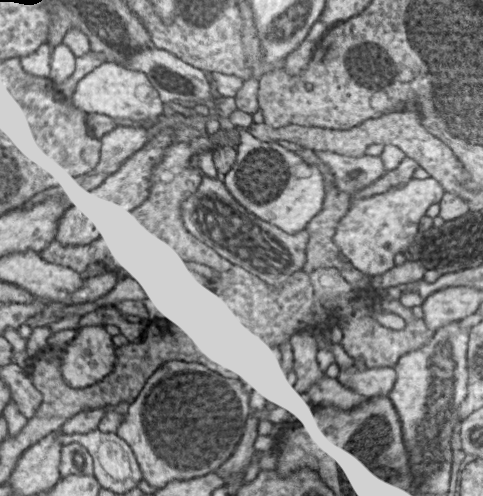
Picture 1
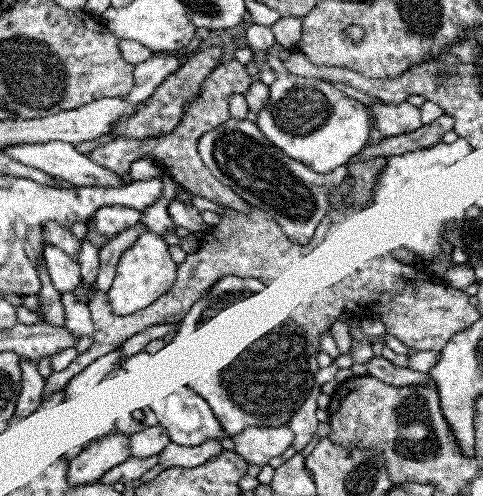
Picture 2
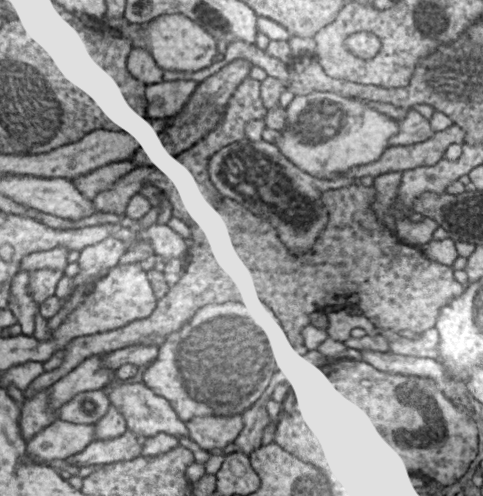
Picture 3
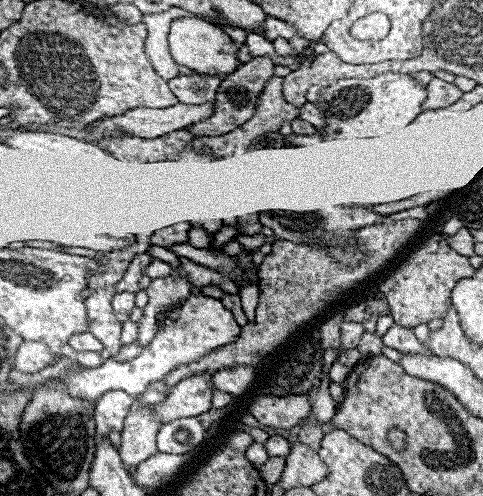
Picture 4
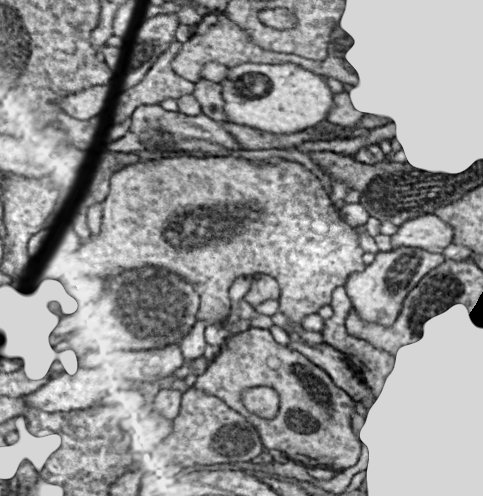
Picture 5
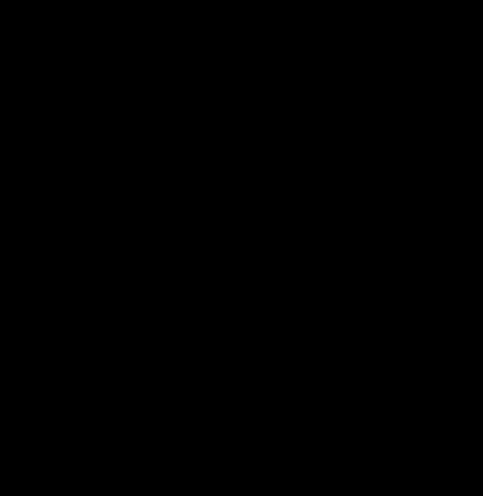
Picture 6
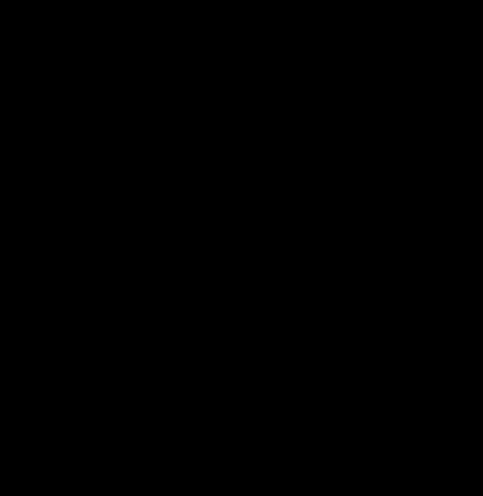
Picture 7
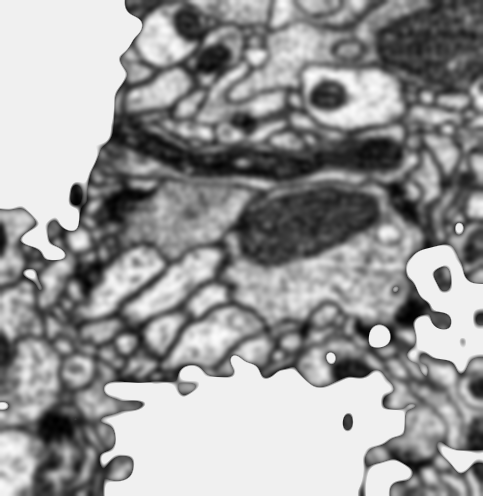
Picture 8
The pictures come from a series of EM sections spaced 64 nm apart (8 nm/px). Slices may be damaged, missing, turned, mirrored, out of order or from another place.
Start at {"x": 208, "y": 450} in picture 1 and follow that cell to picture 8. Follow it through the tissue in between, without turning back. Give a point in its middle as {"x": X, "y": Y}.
{"x": 205, "y": 343}

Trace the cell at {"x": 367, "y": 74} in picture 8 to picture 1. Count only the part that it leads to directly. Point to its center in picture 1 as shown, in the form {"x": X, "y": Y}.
{"x": 271, "y": 183}

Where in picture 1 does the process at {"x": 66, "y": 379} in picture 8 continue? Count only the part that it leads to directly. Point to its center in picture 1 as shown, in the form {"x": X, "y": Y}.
{"x": 76, "y": 461}

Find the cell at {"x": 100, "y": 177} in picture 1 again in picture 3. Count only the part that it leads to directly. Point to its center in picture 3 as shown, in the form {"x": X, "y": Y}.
{"x": 168, "y": 98}

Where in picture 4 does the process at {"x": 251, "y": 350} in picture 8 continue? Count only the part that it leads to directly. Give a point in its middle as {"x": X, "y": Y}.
{"x": 271, "y": 411}

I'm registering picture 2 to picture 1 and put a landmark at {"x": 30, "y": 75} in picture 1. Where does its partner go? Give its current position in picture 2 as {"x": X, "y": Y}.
{"x": 65, "y": 9}

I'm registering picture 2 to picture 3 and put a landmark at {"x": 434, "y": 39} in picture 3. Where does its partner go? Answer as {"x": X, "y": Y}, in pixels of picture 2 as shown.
{"x": 423, "y": 35}

